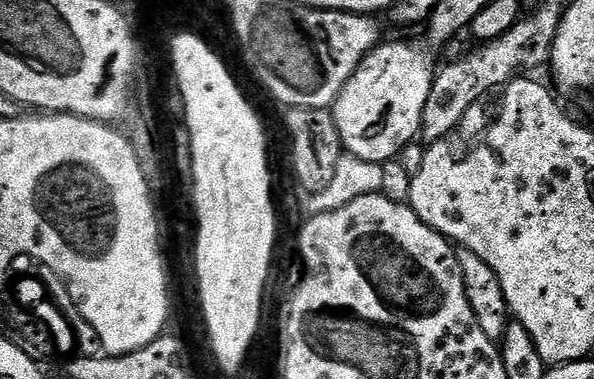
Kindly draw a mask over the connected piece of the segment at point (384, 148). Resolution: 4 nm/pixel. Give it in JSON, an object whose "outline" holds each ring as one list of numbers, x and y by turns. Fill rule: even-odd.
{"outline":[[402,41,386,44,379,43,356,67,332,106,343,150,379,163,395,160,398,148,421,134,424,103,428,103,428,91,436,72,424,50]]}

